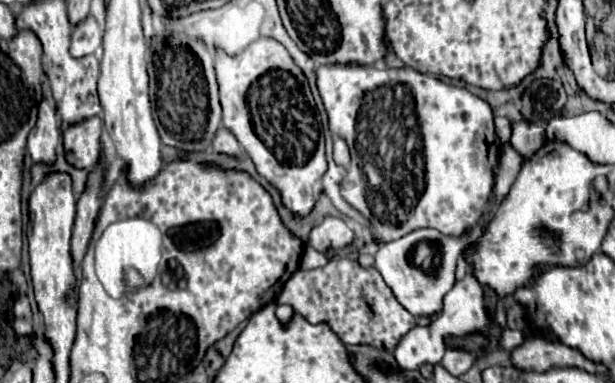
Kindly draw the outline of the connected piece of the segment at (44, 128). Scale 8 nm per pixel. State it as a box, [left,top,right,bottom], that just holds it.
[28,99,60,165]

